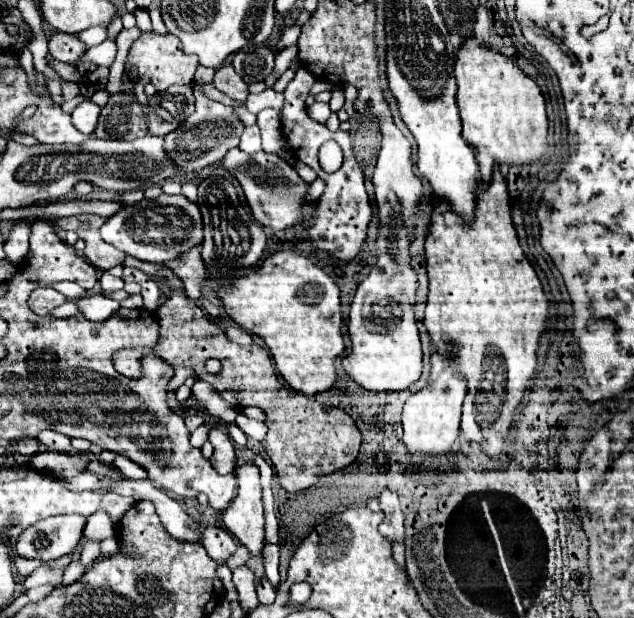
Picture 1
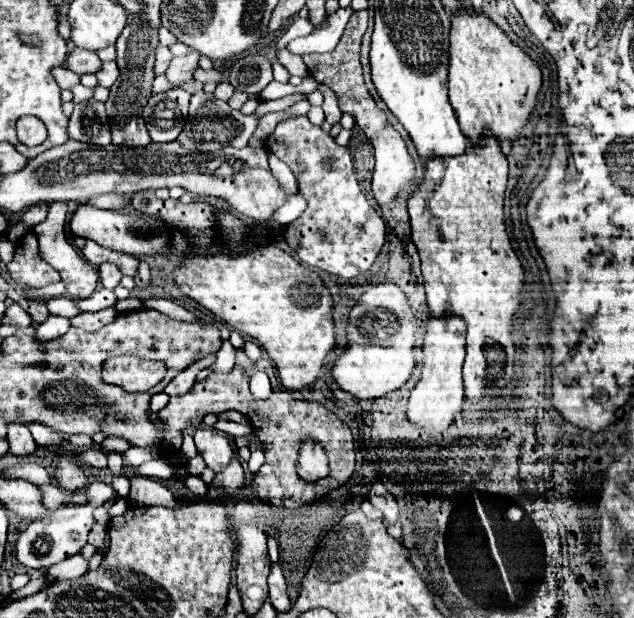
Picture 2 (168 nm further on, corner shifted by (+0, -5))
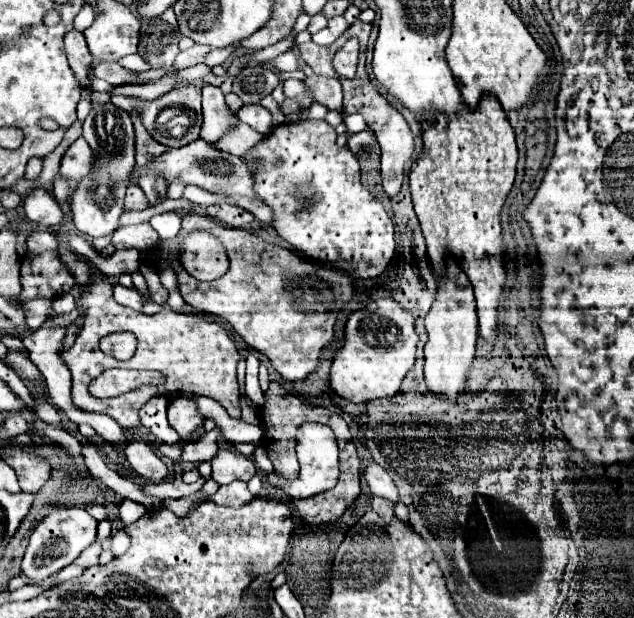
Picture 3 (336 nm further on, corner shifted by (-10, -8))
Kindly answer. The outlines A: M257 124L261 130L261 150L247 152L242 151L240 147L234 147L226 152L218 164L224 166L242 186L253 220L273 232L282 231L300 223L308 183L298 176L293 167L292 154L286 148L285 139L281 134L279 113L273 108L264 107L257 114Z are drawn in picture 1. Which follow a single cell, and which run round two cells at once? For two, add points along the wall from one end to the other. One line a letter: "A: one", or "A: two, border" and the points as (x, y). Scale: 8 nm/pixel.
A: two, border (261, 148), (263, 151), (274, 153), (291, 163)

